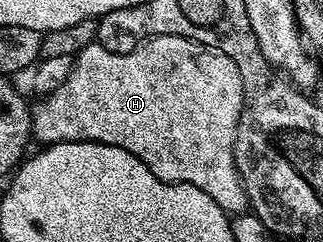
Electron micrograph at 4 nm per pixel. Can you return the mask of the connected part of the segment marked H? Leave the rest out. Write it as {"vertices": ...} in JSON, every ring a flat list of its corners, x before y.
{"vertices":[[153,36,127,54,115,54,103,45,94,42,86,46,76,56,71,74,67,74,67,82,63,82,63,86,59,86,59,90,38,99,36,103,31,108,33,114,31,136,36,143,38,140,38,145,48,146,51,144,65,144,68,140,86,140,96,144,119,146,123,150,135,154,135,158,139,158,139,162,143,162,143,166,147,166,147,170,151,170,151,174,155,174,155,178,159,178,164,184,199,186,199,190,203,190,203,194,209,195,227,214,241,214,249,208,249,200,245,196,245,187,241,181,241,175,238,174,237,168,233,164,235,122,241,117,241,107,245,105,243,78,239,78,239,69,236,68,235,62,231,62,231,58,227,58,227,54,223,54,219,50,208,48,199,42,188,40,182,36]]}

